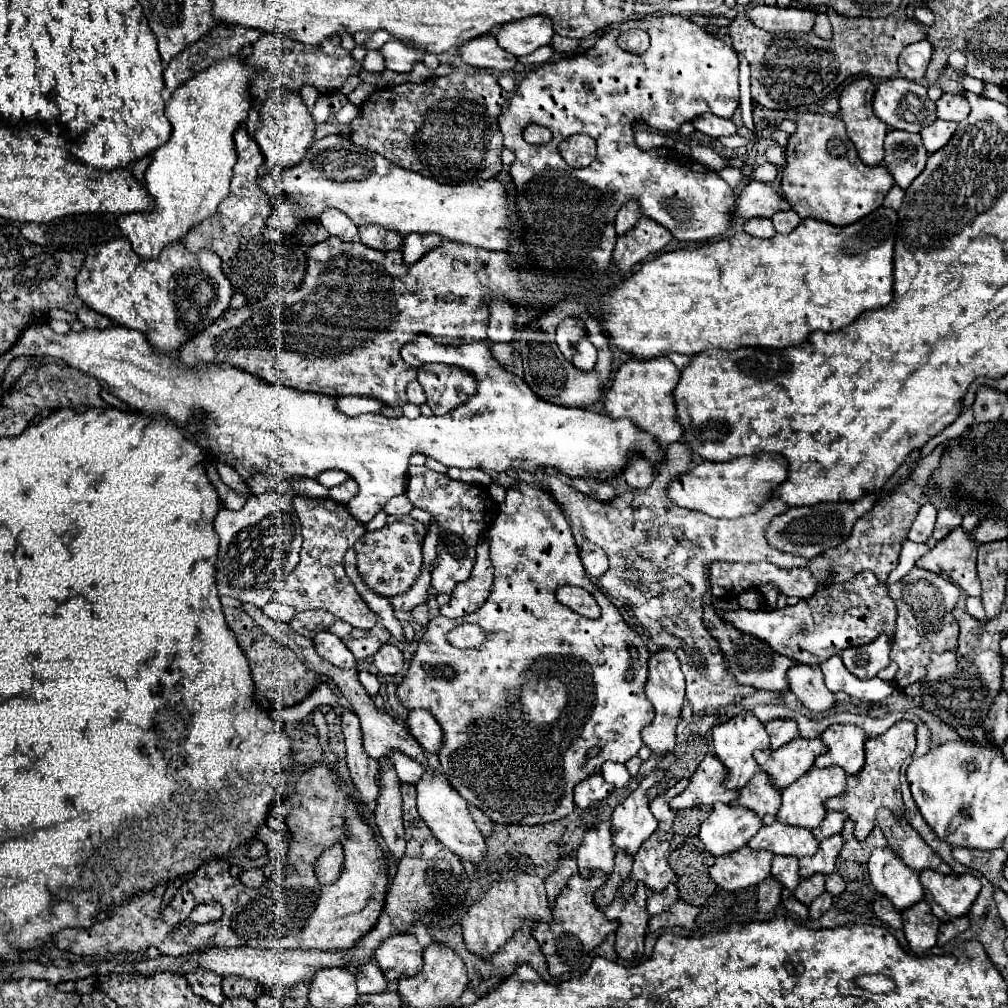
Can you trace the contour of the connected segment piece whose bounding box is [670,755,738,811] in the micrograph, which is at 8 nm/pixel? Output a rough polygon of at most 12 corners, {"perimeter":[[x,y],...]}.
{"perimeter":[[706,755],[688,787],[670,807],[732,803],[738,793],[722,787],[726,769]]}

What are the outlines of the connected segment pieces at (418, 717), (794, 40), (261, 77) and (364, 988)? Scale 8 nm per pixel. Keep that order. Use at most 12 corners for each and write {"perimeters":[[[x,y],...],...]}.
{"perimeters":[[[410,711],[406,725],[430,755],[440,753],[444,731],[430,711]],[[906,9],[834,19],[834,37],[728,25],[752,99],[790,109],[860,73],[894,77],[924,29]],[[264,33],[246,59],[250,95],[340,91],[362,63],[338,35],[318,45]],[[376,963],[356,975],[360,993],[384,993],[388,981]]]}

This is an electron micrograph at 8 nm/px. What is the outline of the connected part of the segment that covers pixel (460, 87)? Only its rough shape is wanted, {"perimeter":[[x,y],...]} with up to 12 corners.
{"perimeter":[[496,77],[374,91],[352,141],[438,183],[502,171]]}

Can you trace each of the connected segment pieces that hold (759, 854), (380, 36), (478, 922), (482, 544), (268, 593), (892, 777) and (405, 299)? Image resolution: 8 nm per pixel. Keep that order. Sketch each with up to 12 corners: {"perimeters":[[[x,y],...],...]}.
{"perimeters":[[[742,847],[716,859],[710,877],[738,891],[770,877],[774,855]],[[386,31],[372,33],[362,47],[380,49],[394,37]],[[510,861],[462,919],[466,949],[498,953],[526,921],[550,923],[544,881]],[[478,539],[474,569],[454,587],[442,615],[462,617],[486,601],[494,579],[488,539]],[[294,489],[218,513],[216,587],[264,607],[298,565]],[[912,721],[868,739],[864,769],[834,807],[864,841],[880,807],[904,815],[898,777],[916,749]],[[330,237],[178,357],[408,403],[400,349],[536,305],[504,251]]]}

